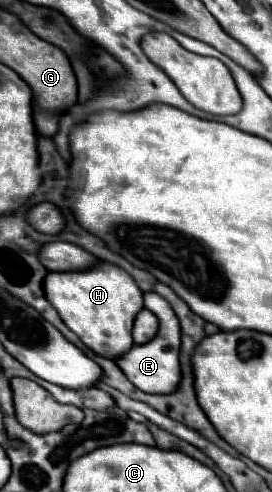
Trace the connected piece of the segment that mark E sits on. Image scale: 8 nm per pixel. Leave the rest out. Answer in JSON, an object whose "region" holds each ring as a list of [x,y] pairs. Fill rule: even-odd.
{"region":[[[152,291],[144,293],[144,307],[154,311],[154,315],[160,321],[158,337],[154,337],[154,341],[148,341],[146,345],[132,345],[130,351],[126,351],[122,357],[116,357],[116,363],[126,373],[128,381],[134,383],[140,391],[144,391],[144,393],[170,393],[176,389],[174,385],[178,385],[178,381],[180,381],[180,363],[178,363],[180,325],[178,325],[178,317],[174,315],[174,311],[166,299],[162,299],[158,293],[152,293]]]}

